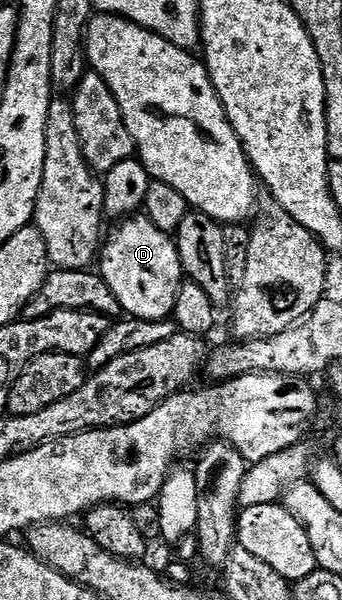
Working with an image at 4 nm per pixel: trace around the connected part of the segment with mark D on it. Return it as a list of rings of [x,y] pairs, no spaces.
[[[146,214],[124,219],[101,248],[101,274],[109,282],[109,290],[117,294],[117,302],[128,317],[137,320],[166,320],[175,311],[179,285],[185,277],[174,239],[157,230]]]

